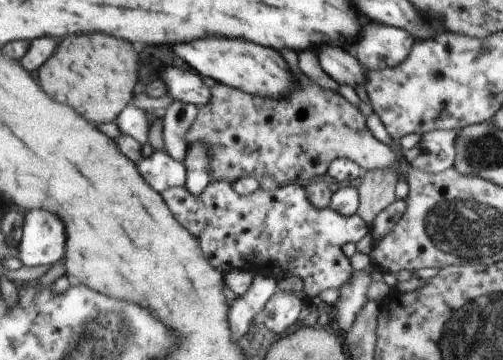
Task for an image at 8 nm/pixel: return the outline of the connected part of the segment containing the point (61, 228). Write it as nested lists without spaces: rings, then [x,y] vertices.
[[[47,209],[26,212],[19,259],[27,267],[51,265],[68,251],[67,227],[63,219]]]

